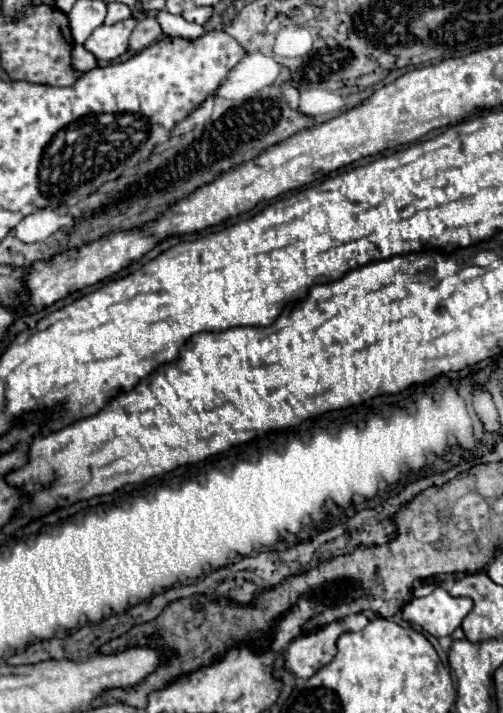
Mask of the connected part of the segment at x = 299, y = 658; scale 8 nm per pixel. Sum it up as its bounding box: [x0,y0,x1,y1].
[286,620,348,678]

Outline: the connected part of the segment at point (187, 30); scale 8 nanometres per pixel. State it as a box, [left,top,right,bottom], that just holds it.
[156,10,196,38]

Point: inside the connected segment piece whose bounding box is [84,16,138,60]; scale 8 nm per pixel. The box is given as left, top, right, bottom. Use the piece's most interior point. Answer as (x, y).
(107, 42)

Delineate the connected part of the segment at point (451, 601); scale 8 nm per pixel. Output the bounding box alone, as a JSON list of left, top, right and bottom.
[402,586,472,638]

